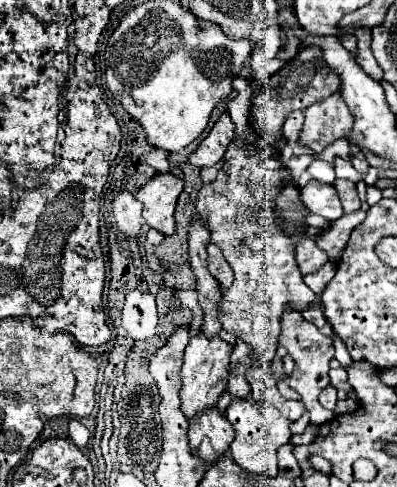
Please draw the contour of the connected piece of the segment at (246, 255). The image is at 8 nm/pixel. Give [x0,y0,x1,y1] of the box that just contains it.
[196,147,318,421]

